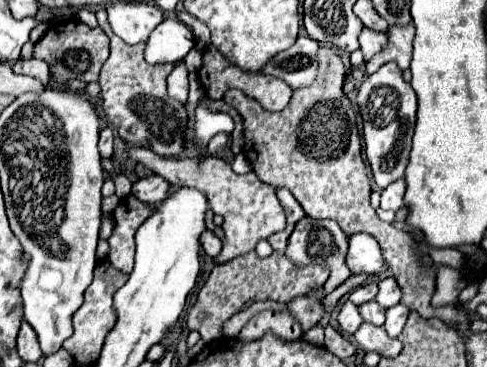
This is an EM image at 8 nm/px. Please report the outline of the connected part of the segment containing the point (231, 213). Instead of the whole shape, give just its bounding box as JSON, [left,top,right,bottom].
[129,147,285,265]

